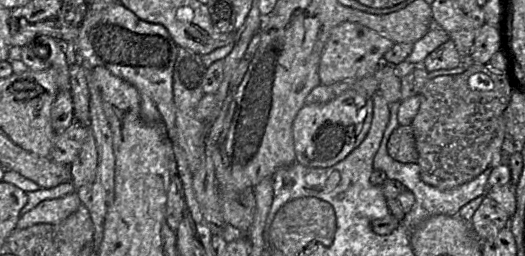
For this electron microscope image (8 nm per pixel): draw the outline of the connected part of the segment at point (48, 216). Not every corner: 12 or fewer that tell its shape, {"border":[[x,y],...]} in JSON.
{"border":[[77,193],[45,200],[21,215],[17,229],[58,223],[82,203]]}

